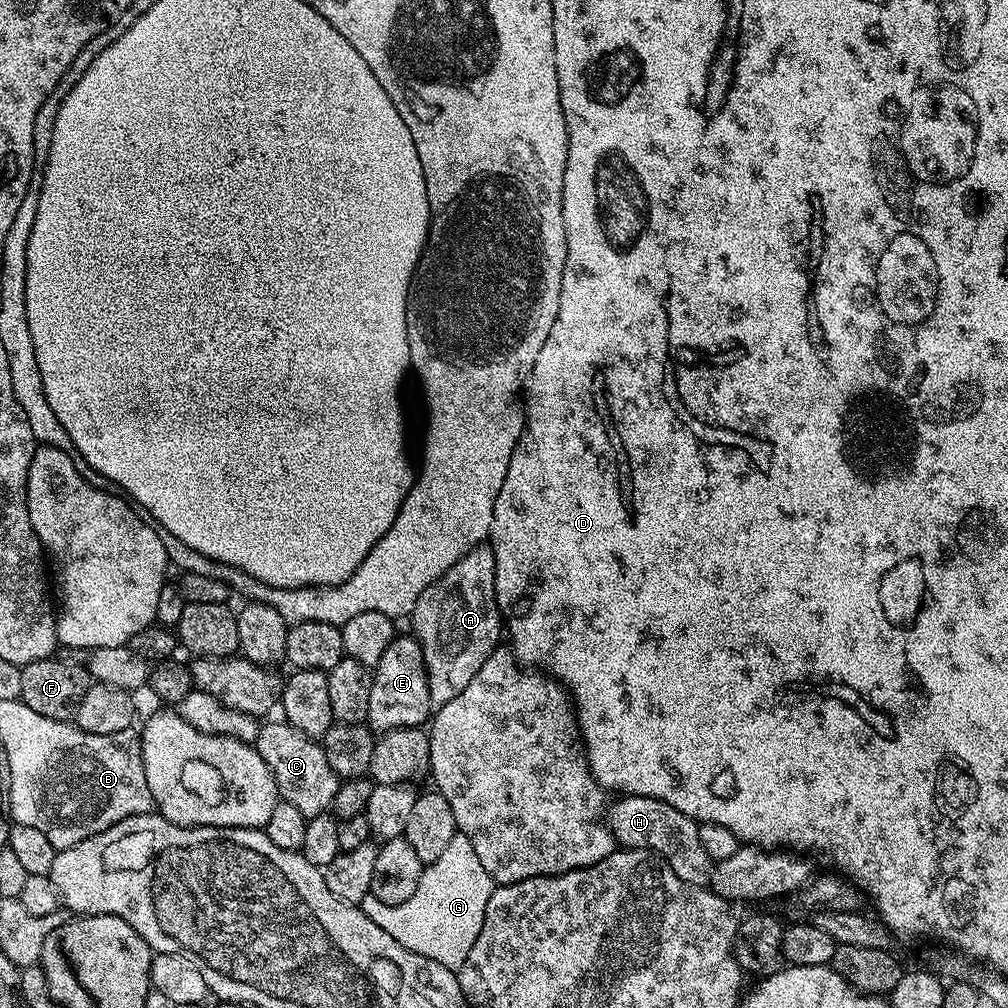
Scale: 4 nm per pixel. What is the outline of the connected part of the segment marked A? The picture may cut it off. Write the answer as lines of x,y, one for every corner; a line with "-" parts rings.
491,543
475,544
442,578
422,590
410,613
411,631
422,646
433,709
462,694
470,678
482,670
482,662
501,643
502,617
494,590
495,569

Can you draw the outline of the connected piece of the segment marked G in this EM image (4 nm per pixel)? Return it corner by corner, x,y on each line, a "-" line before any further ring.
458,834
450,838
446,851
425,867
418,890
414,890
406,902
384,906
382,902
369,898
360,901
358,906
371,920
378,922
390,938
402,942
406,950
414,950
414,954
422,954
442,966
458,970
466,962
466,954
470,954
478,930
482,930
486,902
490,902
493,887
493,878
486,866
482,866
470,838

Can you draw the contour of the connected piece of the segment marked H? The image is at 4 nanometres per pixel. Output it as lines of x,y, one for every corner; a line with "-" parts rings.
621,795
614,804
606,808
606,823
621,849
642,848
653,853
668,863
670,870
682,878
682,882
703,888
712,879
714,861
702,850
702,842
698,838
700,824
691,820
682,810
674,810
666,802
658,798
645,796

